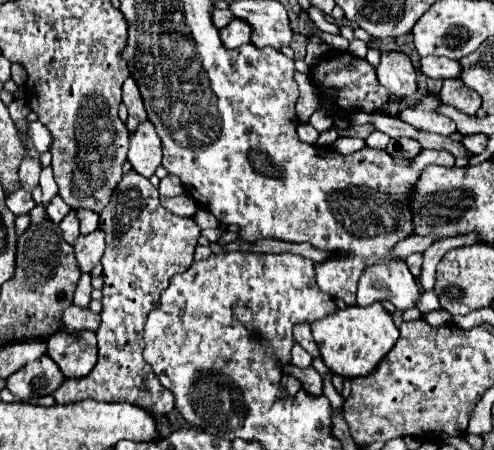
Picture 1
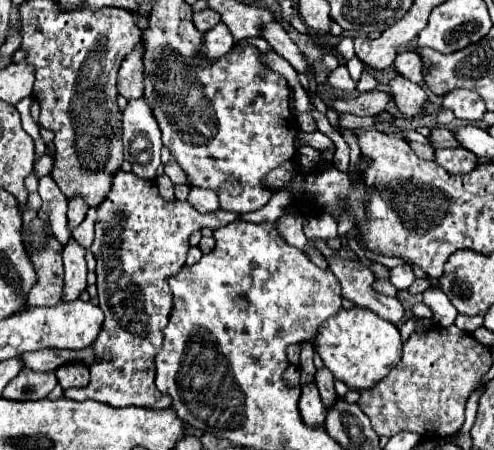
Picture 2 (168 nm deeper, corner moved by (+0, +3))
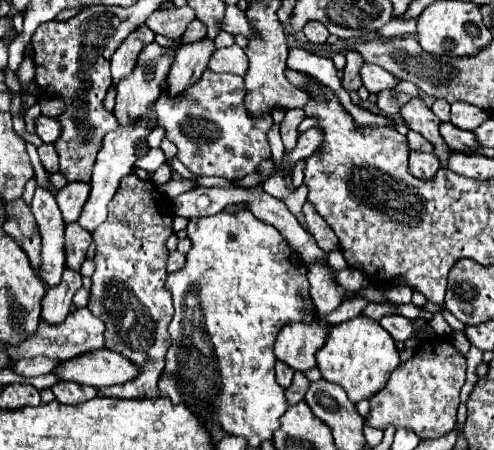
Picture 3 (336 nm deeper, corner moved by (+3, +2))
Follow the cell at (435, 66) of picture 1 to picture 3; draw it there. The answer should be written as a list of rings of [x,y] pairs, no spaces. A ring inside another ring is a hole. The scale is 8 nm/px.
[[[366,64],[362,70],[362,82],[368,88],[368,92],[382,92],[382,90],[390,90],[394,88],[400,78],[396,78],[394,74],[390,74],[388,70],[382,70],[376,64]]]

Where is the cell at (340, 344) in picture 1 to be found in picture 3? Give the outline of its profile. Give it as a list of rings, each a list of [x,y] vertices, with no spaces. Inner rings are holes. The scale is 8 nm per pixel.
[[[356,316],[328,330],[324,346],[316,352],[318,370],[328,382],[342,386],[352,402],[360,402],[384,388],[392,370],[400,364],[400,354],[396,350],[394,338],[372,318]]]

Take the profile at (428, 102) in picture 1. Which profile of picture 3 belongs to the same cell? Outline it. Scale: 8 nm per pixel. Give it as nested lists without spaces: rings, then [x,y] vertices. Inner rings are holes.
[[[436,100],[432,104],[432,112],[440,118],[440,122],[450,122],[450,104],[446,100]]]

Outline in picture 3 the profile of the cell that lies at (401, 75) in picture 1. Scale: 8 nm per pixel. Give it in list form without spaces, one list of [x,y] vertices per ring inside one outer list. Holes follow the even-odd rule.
[[[412,98],[408,104],[404,104],[400,108],[400,116],[404,118],[404,122],[408,124],[410,130],[420,132],[424,138],[428,138],[432,144],[436,144],[436,156],[440,160],[440,164],[444,166],[444,158],[448,158],[450,148],[444,144],[444,140],[438,134],[438,126],[440,120],[434,116],[434,112],[426,106],[424,98]]]

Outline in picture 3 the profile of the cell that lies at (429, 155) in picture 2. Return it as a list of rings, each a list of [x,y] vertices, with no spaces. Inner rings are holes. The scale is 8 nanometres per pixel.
[[[410,152],[410,170],[418,178],[432,178],[438,168],[440,168],[440,162],[438,162],[436,154]]]

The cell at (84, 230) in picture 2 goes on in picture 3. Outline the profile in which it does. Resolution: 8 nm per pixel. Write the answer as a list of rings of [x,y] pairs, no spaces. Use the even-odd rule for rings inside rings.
[[[72,222],[66,226],[66,264],[68,268],[80,270],[80,264],[84,262],[90,242],[92,242],[90,232],[84,230],[78,222]]]

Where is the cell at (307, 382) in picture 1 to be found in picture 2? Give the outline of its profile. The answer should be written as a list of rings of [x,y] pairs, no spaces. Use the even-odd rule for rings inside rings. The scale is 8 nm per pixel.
[[[307,383],[307,385],[301,387],[299,415],[303,417],[303,423],[311,425],[311,427],[319,427],[319,425],[325,423],[327,409],[321,403],[321,397],[319,397],[319,391],[317,391],[315,383]]]

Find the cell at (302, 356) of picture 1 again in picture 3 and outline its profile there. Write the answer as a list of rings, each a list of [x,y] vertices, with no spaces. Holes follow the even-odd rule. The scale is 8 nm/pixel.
[[[318,322],[312,324],[292,324],[280,332],[276,338],[274,354],[280,362],[288,364],[292,370],[312,370],[316,368],[316,350],[326,340],[326,330]]]

